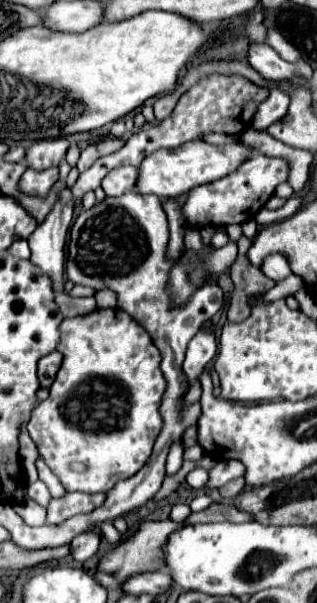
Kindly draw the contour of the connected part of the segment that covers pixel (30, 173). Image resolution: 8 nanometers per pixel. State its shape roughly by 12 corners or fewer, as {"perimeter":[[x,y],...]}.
{"perimeter":[[26,168],[18,185],[22,192],[46,196],[58,168]]}

